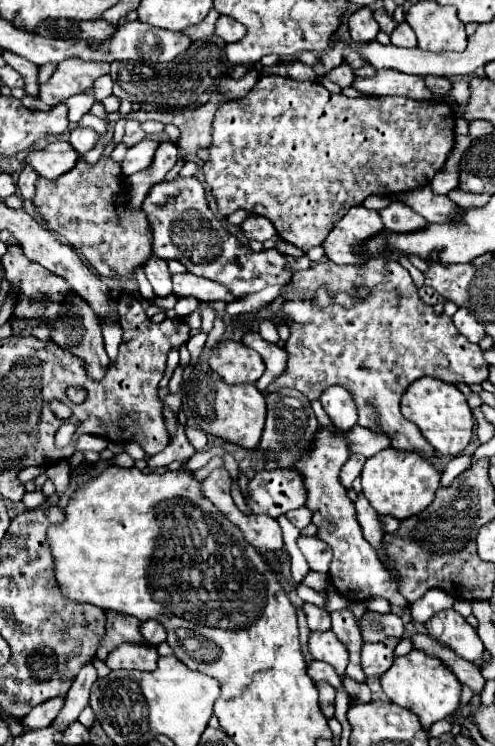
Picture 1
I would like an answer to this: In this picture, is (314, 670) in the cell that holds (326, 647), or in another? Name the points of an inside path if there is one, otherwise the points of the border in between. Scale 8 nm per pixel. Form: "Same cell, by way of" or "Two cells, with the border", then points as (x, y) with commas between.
Two cells, with the border (313, 660), (324, 661), (325, 663), (329, 663), (329, 665), (333, 667), (333, 669), (337, 672), (337, 675), (339, 675), (339, 677), (342, 677)

